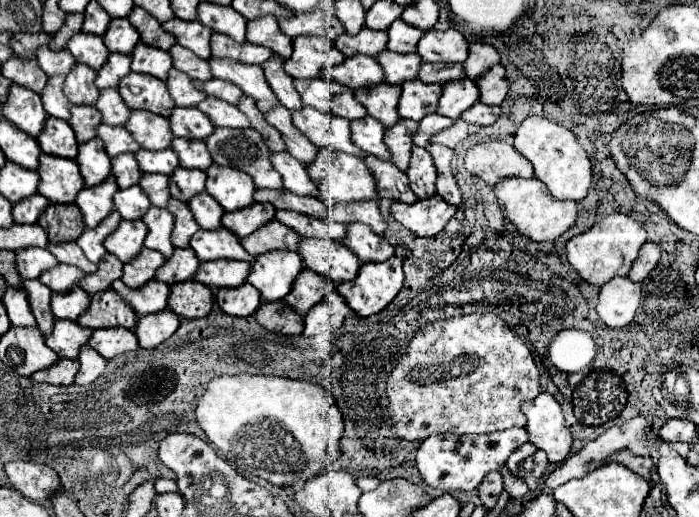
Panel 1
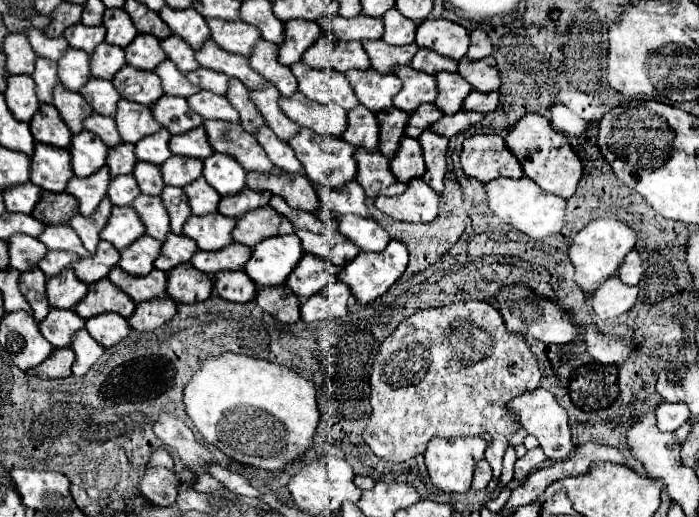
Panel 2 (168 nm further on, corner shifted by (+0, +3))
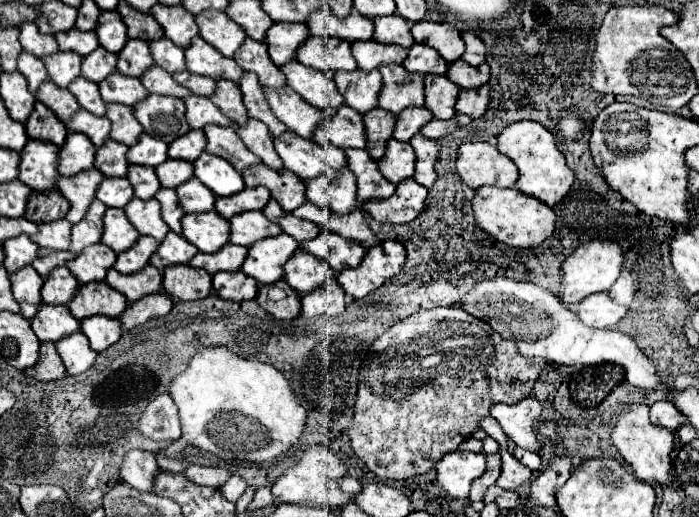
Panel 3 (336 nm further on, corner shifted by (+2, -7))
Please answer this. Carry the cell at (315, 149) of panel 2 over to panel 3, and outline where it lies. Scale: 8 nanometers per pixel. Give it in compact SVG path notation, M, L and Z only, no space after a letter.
M290 130L280 134L280 138L274 138L274 146L284 162L284 168L292 170L304 182L324 174L326 170L338 172L346 166L342 150L336 150L334 146L320 146Z

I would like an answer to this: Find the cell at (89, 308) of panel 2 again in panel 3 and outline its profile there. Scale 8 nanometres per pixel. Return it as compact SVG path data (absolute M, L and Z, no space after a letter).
M88 282L80 284L72 302L68 304L74 318L84 320L96 314L118 318L124 312L128 300L118 290L110 288L106 282Z

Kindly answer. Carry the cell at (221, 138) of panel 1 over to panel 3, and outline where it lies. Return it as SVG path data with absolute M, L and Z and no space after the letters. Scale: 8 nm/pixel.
M210 124L210 126L204 126L204 134L208 140L206 152L228 160L238 172L242 172L252 164L260 164L260 158L244 146L244 142L240 140L240 136L232 126L224 128L224 126Z

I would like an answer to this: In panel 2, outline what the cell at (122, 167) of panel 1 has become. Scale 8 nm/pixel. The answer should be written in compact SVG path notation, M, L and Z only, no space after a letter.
M120 144L108 150L108 168L110 168L110 176L122 176L122 174L132 174L134 166L136 166L138 158L134 156L134 144Z

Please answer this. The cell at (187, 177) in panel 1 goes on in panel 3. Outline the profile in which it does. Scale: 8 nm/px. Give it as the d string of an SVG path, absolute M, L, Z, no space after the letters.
M170 158L168 162L156 166L156 176L164 188L176 188L194 176L194 166L192 162Z

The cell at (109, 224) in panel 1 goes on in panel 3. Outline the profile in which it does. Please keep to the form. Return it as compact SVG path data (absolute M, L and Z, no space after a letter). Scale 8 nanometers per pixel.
M94 200L92 206L88 208L86 216L78 224L72 226L72 236L70 236L72 238L72 246L70 246L70 252L80 254L84 246L100 242L104 212L106 212L106 206L100 200Z

